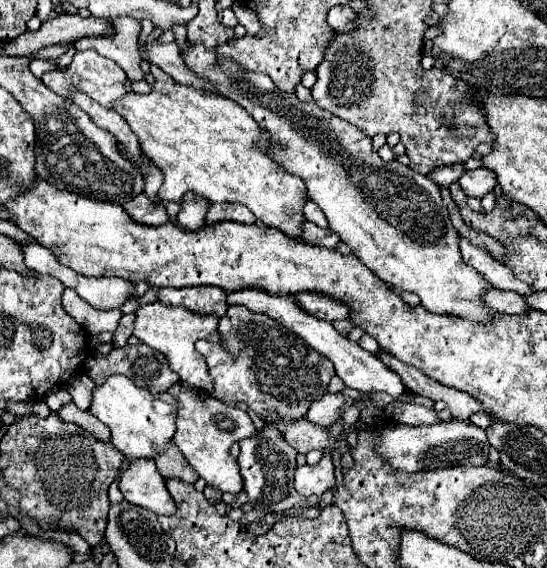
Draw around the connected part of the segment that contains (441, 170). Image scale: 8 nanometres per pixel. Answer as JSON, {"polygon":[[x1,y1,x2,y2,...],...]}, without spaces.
{"polygon":[[449,164,449,166,439,166,439,168,435,168,431,174,429,174,429,178,435,182,435,184,445,184,445,186,449,186,451,182,455,182,455,180,459,180,461,178,461,174,465,172,465,166,463,164]]}

